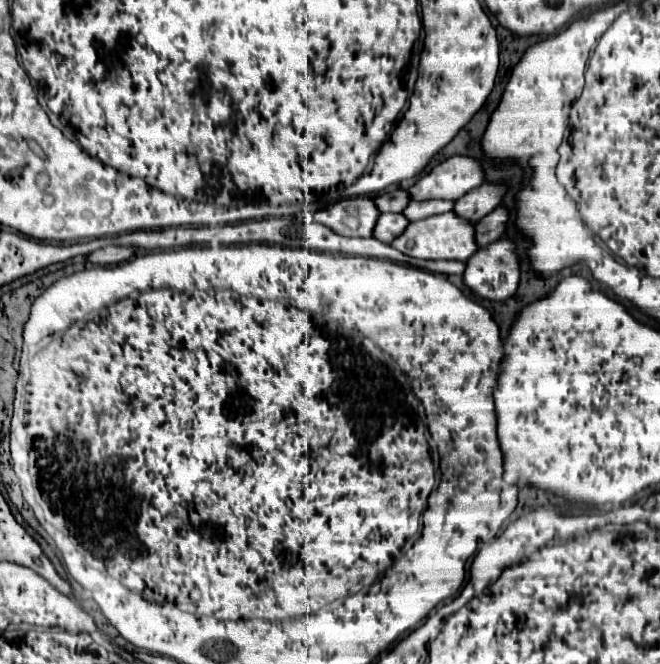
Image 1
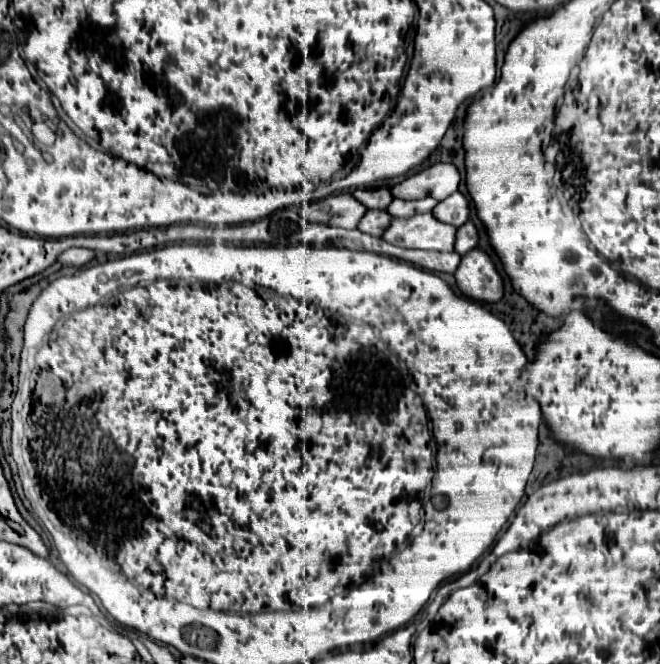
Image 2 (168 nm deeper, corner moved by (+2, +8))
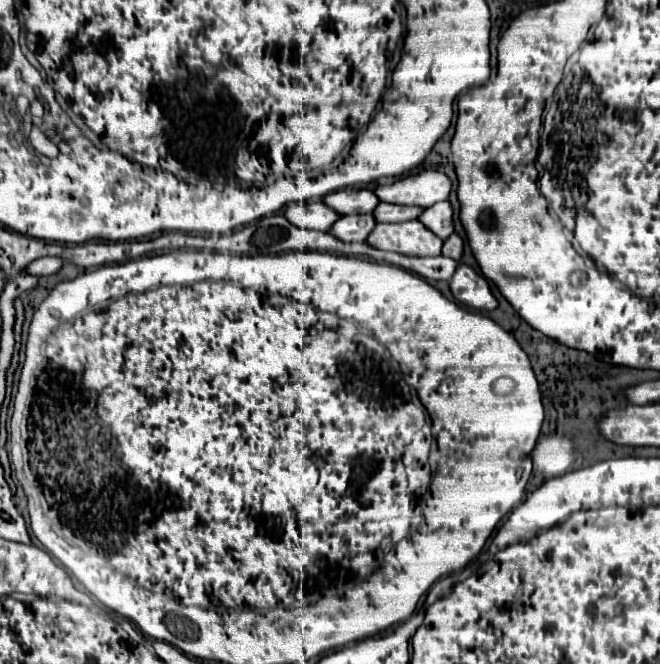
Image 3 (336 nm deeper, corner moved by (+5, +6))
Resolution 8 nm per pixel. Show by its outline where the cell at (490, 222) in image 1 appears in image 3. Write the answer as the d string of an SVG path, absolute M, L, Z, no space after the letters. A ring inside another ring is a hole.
M454 233L454 235L450 235L450 237L444 241L442 255L446 255L446 257L450 257L450 259L460 261L460 257L462 257L462 247L464 247L462 239L460 239L460 237Z

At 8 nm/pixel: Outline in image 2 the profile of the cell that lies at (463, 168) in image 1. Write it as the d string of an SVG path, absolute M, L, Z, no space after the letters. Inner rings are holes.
M435 163L405 181L391 187L393 197L397 199L421 199L421 197L433 197L437 201L443 201L451 193L457 191L461 183L459 169L453 163Z

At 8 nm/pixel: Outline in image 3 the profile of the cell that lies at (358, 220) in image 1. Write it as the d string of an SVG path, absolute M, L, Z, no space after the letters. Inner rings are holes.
M306 201L306 203L292 203L286 209L286 219L300 229L314 229L314 231L328 231L330 225L338 219L336 211L330 211L322 201Z

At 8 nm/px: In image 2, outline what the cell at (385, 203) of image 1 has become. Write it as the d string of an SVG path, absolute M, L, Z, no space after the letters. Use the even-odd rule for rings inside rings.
M381 185L381 187L375 187L375 189L373 187L369 187L369 189L357 189L357 191L353 191L353 195L367 209L387 209L389 203L393 201L391 189L387 185Z

